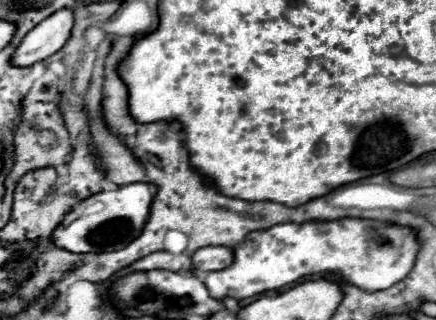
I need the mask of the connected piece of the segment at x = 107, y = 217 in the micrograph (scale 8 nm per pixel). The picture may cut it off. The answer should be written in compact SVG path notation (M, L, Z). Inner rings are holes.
M127 184L127 186L119 186L117 190L93 194L81 200L69 214L65 214L65 220L53 230L51 240L55 246L77 254L125 248L133 238L141 234L151 200L153 200L153 192L149 192L149 184ZM69 216L77 216L77 218L69 224Z

